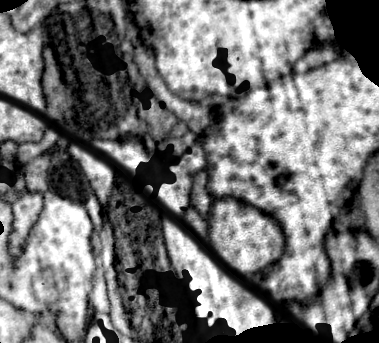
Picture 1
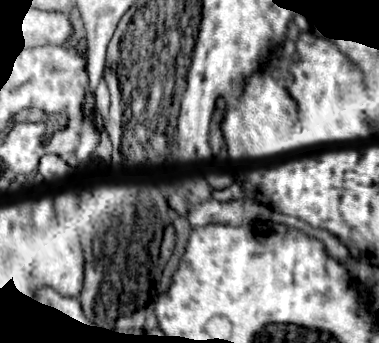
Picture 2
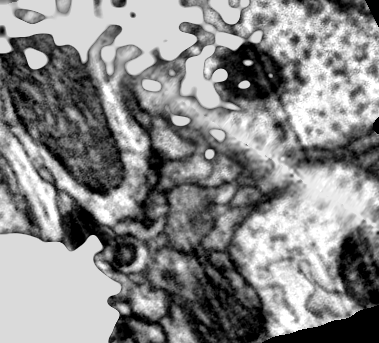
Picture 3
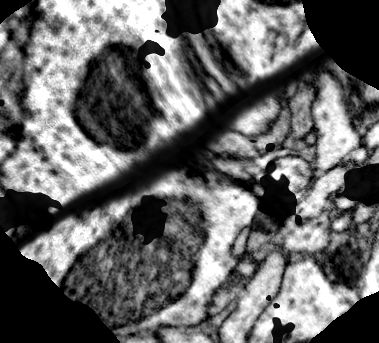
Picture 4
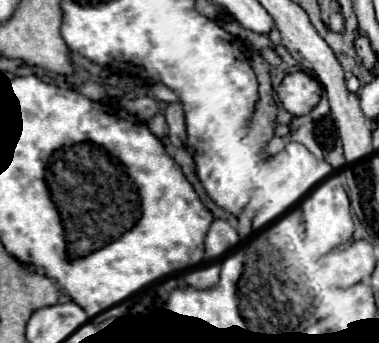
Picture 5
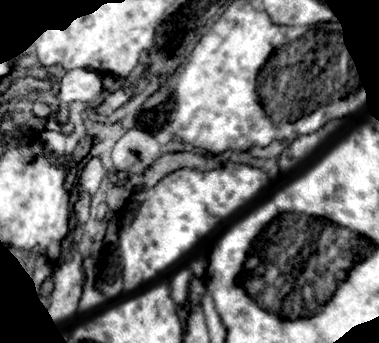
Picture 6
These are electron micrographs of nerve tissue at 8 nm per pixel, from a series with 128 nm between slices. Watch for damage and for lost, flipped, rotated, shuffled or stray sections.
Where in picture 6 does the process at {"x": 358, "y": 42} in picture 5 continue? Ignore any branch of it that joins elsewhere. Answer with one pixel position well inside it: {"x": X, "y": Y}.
{"x": 53, "y": 140}

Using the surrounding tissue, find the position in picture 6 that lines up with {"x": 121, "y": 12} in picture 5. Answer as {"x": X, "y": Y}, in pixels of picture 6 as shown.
{"x": 133, "y": 334}

